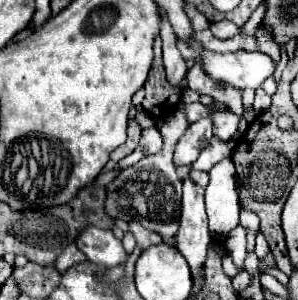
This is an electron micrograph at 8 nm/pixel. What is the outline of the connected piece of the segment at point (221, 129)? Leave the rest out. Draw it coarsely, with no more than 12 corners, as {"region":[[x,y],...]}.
{"region":[[232,110],[212,116],[214,134],[230,140],[238,128],[238,116]]}

